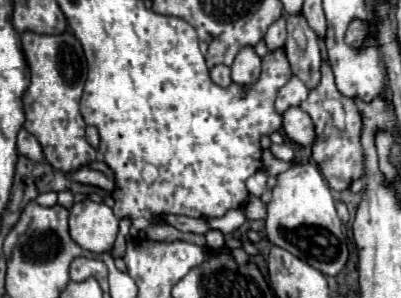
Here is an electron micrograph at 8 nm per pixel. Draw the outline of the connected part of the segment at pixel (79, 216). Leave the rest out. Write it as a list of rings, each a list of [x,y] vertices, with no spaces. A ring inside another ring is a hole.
[[[82,200],[70,208],[70,236],[84,250],[96,254],[110,252],[118,226],[118,218],[106,204]]]

